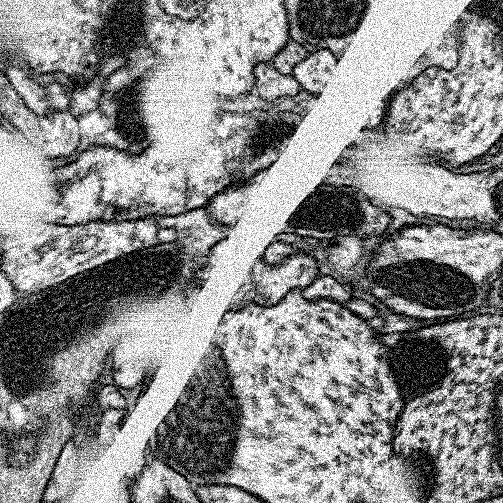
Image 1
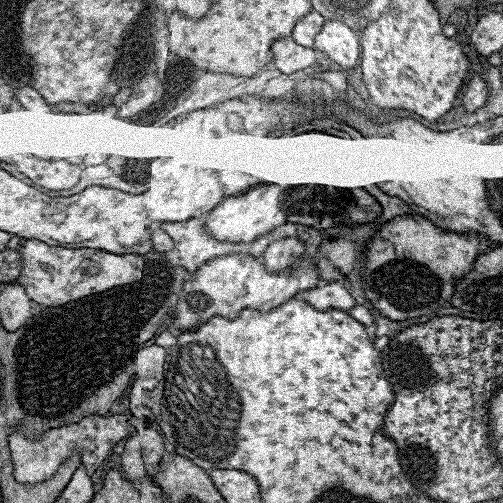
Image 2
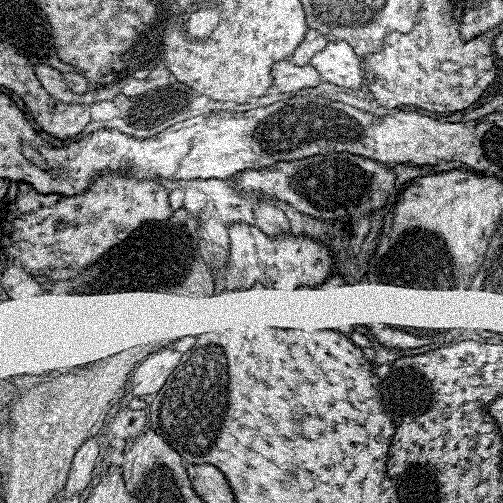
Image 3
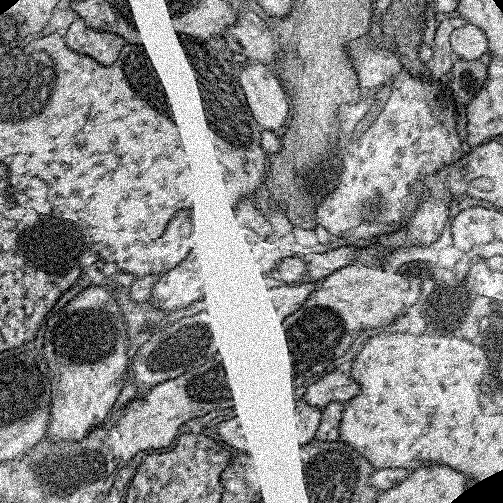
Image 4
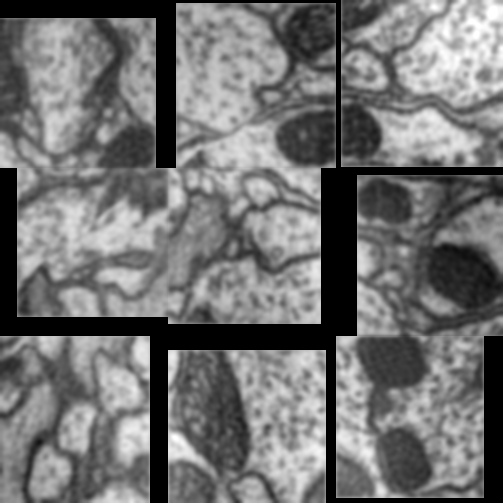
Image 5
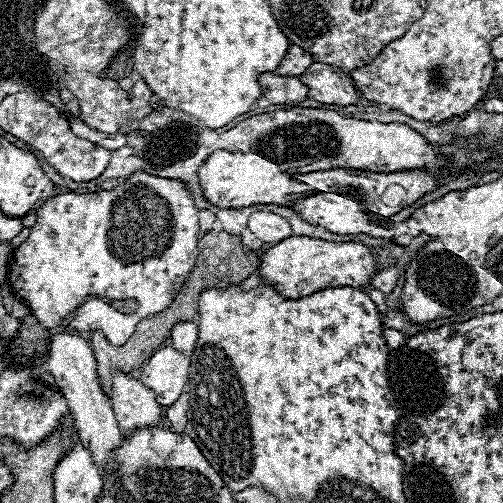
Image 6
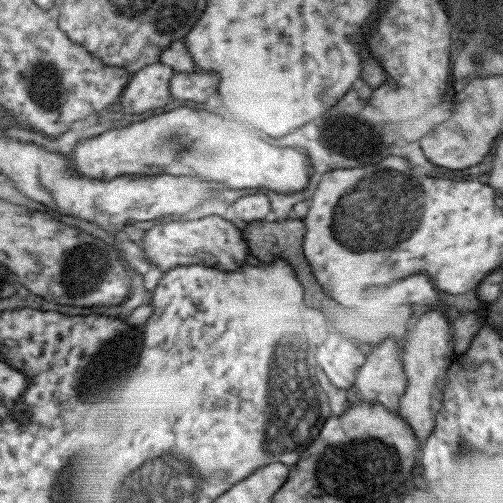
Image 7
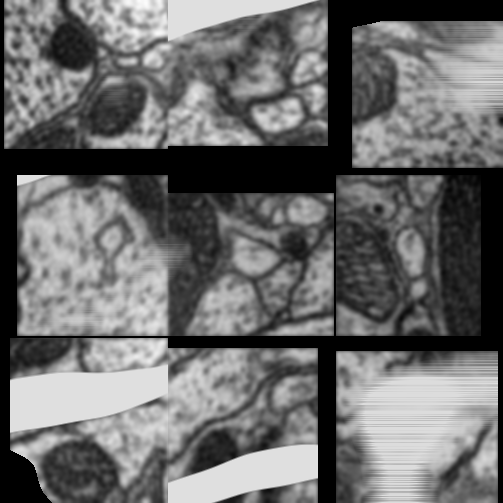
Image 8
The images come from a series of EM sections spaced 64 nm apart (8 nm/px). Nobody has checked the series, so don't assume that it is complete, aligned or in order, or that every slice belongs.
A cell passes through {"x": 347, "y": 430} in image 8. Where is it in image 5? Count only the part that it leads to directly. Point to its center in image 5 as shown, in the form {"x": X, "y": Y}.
{"x": 392, "y": 279}

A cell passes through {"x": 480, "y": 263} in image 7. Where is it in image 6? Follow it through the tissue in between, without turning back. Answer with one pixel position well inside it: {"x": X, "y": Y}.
{"x": 139, "y": 242}

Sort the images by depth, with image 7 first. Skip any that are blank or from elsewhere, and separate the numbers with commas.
7, 6, 5, 4, 3, 1, 2, 8

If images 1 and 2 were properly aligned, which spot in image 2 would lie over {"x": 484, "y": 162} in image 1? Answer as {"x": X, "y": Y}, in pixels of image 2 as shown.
{"x": 458, "y": 119}

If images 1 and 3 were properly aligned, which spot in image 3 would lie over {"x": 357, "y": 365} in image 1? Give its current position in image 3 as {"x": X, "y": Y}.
{"x": 355, "y": 394}

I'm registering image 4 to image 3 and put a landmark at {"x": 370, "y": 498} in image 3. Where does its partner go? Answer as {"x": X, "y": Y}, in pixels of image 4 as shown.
{"x": 12, "y": 138}

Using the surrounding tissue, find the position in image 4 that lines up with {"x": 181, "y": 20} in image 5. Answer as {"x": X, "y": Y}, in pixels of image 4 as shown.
{"x": 450, "y": 422}

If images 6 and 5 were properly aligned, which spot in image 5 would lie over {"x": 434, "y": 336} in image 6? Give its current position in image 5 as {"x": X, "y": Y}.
{"x": 458, "y": 332}

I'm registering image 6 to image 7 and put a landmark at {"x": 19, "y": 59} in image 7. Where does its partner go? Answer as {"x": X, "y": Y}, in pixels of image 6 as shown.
{"x": 464, "y": 49}

